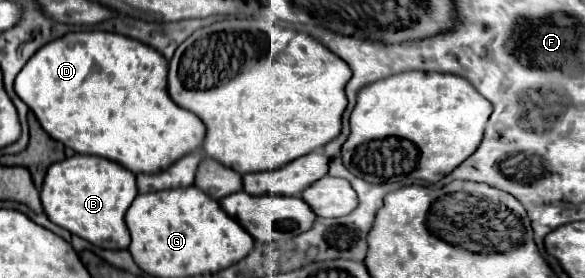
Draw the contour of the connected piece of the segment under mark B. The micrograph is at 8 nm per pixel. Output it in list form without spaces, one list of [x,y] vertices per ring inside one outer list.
[[[75,154],[63,162],[51,164],[41,188],[43,208],[53,224],[59,224],[71,234],[77,234],[87,242],[109,250],[123,250],[129,246],[125,212],[135,196],[137,184],[133,172],[117,162],[83,154]]]

